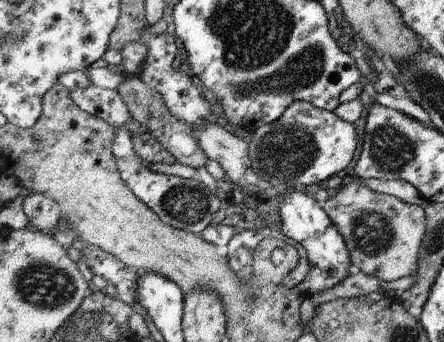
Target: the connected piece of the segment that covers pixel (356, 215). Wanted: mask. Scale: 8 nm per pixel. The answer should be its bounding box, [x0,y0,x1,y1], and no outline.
[322,177,426,281]

